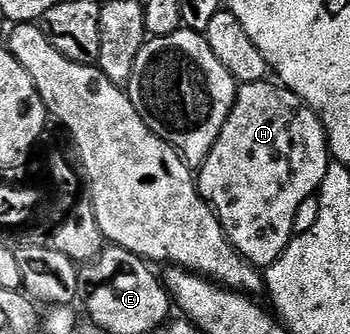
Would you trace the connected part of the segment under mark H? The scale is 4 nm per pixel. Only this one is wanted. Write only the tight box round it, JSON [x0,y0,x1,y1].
[198,81,330,268]

